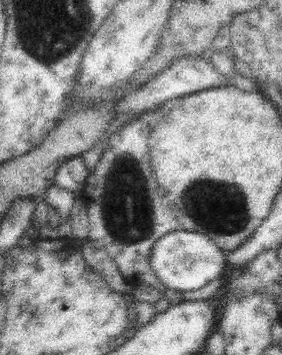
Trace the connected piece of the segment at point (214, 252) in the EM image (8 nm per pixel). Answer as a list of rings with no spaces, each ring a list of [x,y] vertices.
[[[176,230],[167,233],[153,244],[150,253],[151,271],[158,277],[158,280],[167,288],[174,291],[210,291],[217,280],[223,278],[226,273],[226,252],[209,237],[201,233]]]

